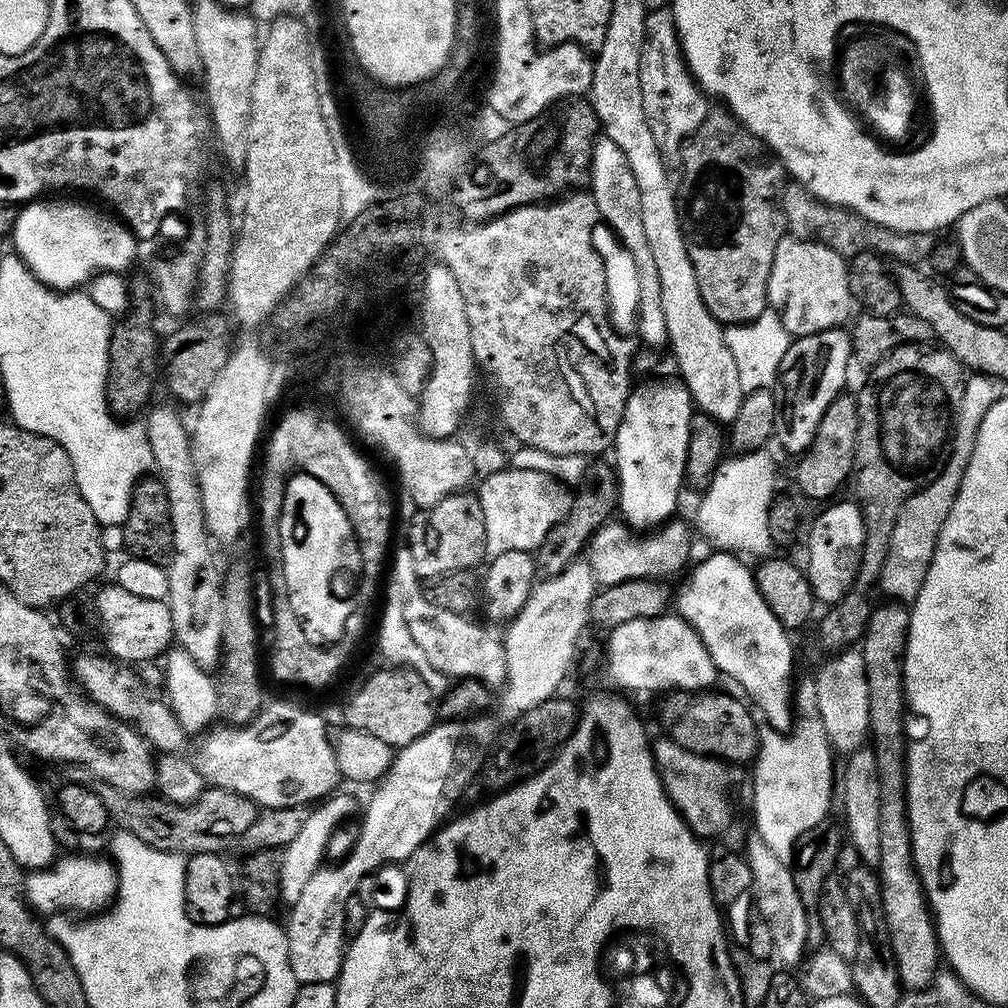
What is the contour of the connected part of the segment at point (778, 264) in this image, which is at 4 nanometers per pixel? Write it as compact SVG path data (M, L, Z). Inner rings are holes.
M791 234L780 239L778 250L774 250L774 266L770 266L768 302L780 313L792 338L818 334L849 323L854 301L848 281L848 266L847 259L817 240L800 240Z

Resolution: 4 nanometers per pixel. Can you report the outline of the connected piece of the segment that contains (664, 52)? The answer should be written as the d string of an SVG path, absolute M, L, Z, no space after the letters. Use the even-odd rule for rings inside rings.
M653 8L644 20L644 45L638 62L638 86L642 90L642 110L656 139L665 153L681 147L698 126L708 117L710 100L697 84L684 61L676 23L668 8Z

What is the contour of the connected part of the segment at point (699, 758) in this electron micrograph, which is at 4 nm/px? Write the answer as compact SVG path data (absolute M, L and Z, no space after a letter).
M661 738L657 744L655 741L654 755L664 790L672 805L680 812L681 818L688 823L688 829L701 838L722 835L732 824L728 787L732 784L733 769L725 761L714 756L694 754L667 738Z

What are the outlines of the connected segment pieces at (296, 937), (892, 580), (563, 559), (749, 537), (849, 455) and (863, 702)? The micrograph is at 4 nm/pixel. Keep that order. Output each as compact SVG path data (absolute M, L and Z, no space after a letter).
M437 722L422 738L414 738L414 742L399 749L387 776L375 785L376 793L368 800L364 821L358 824L360 833L354 850L333 868L317 868L310 882L302 886L302 894L290 905L292 913L286 923L290 967L299 985L335 981L346 951L344 907L351 896L357 895L356 887L363 880L365 883L377 868L409 860L414 850L445 823L447 812L455 806L464 787L471 780L473 783L494 736L490 725L476 723L480 722Z
M972 374L965 379L962 402L956 411L956 428L952 431L952 453L948 455L948 461L942 466L938 478L934 478L934 482L926 487L919 488L908 499L906 506L902 506L902 514L898 514L894 538L890 538L890 554L886 554L886 566L882 566L878 585L879 591L884 591L889 601L911 602L918 598L922 582L926 582L926 570L930 570L930 562L938 546L938 534L942 534L942 526L946 526L946 518L950 518L950 510L954 506L954 498L958 498L970 454L974 454L974 442L978 438L982 418L986 418L990 406L994 406L994 402L1005 395L1005 381L998 377Z
M608 467L600 468L596 473L594 472L587 477L586 483L579 489L581 492L577 491L573 495L572 505L570 506L569 513L566 514L566 518L563 518L562 522L558 522L552 528L551 535L553 537L560 536L560 541L556 541L555 538L549 538L535 550L534 559L541 577L547 578L562 574L562 570L568 568L579 557L576 555L579 552L581 555L587 549L588 542L597 528L601 524L609 523L611 516L608 515L611 512L615 513L617 511L620 498L620 485L615 471L611 467Z
M748 450L733 455L733 460L725 459L711 487L703 493L704 501L696 512L696 520L700 523L701 534L713 540L717 549L731 550L736 554L753 552L756 558L760 558L773 547L768 529L768 511L777 491L776 468L771 458L763 454L760 450Z
M841 394L826 406L822 422L814 434L814 442L799 457L796 464L796 484L800 487L799 495L805 501L824 500L828 502L844 483L849 483L856 467L856 443L858 442L858 406L855 395Z
M857 649L835 653L816 672L817 717L827 732L829 744L843 754L863 747L869 739L869 687L866 681L864 655Z

